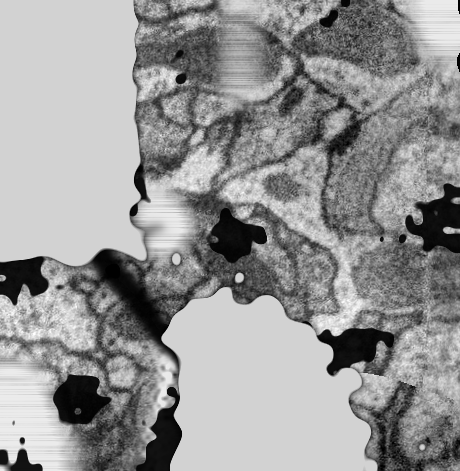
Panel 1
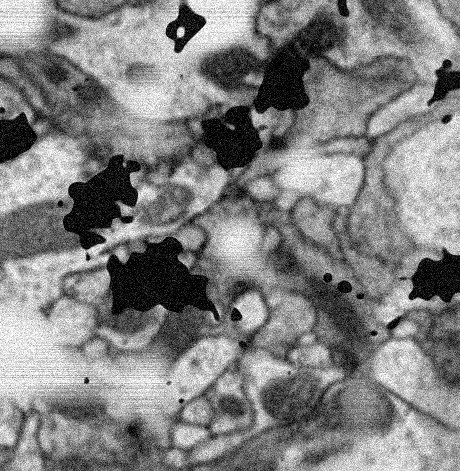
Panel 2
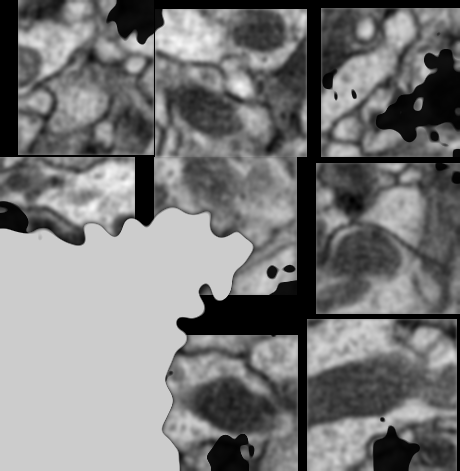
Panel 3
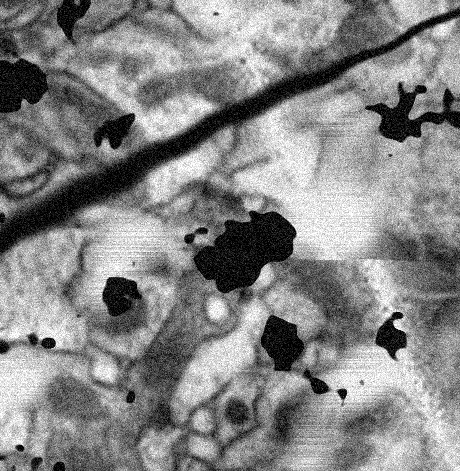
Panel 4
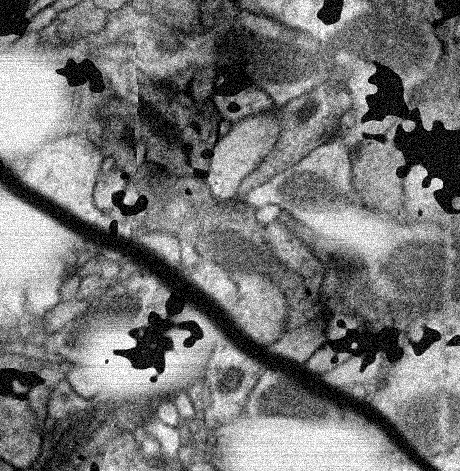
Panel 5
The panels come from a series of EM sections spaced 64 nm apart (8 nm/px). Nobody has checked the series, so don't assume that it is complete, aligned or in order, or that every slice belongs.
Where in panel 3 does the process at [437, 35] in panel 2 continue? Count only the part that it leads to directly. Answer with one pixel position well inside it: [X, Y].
[192, 191]

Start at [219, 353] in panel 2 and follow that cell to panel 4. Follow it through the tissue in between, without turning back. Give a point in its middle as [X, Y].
[206, 375]

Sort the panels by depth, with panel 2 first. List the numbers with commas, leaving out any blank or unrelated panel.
2, 3, 4, 1, 5

